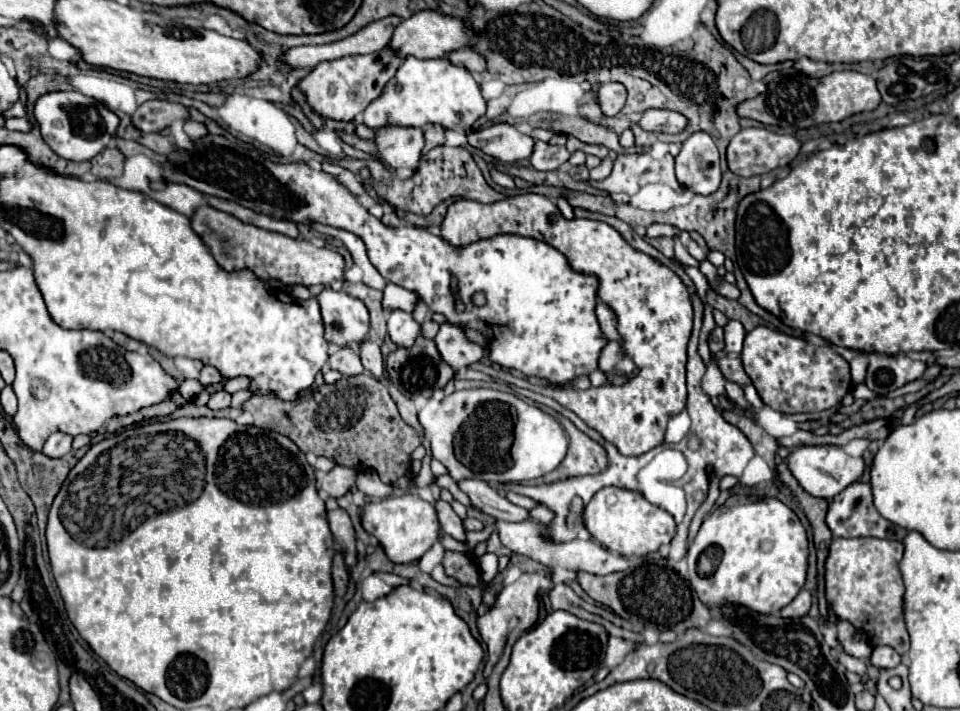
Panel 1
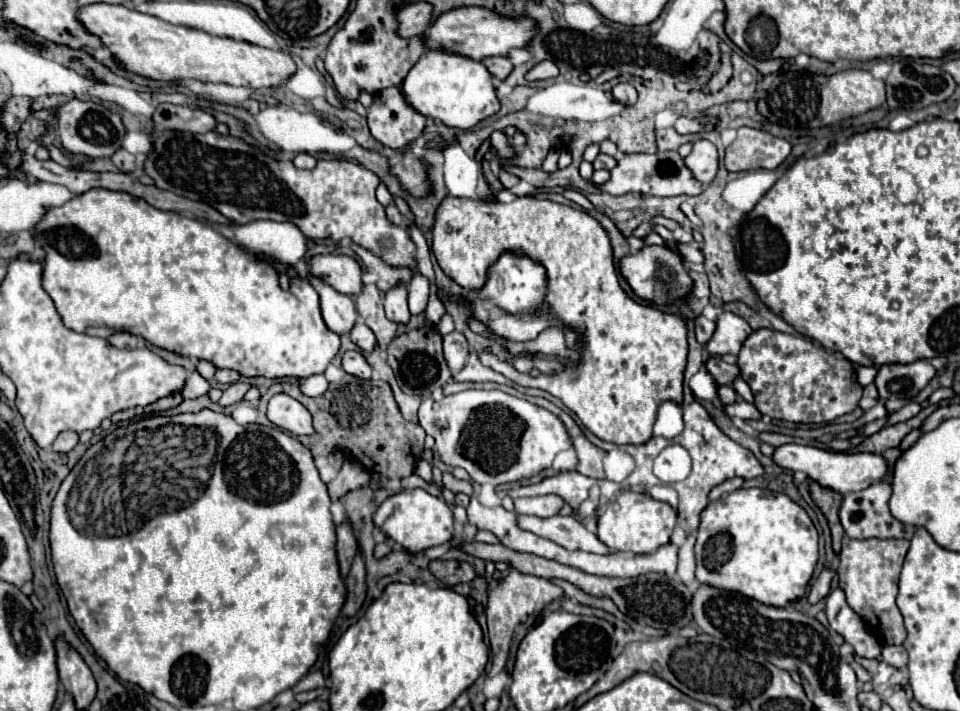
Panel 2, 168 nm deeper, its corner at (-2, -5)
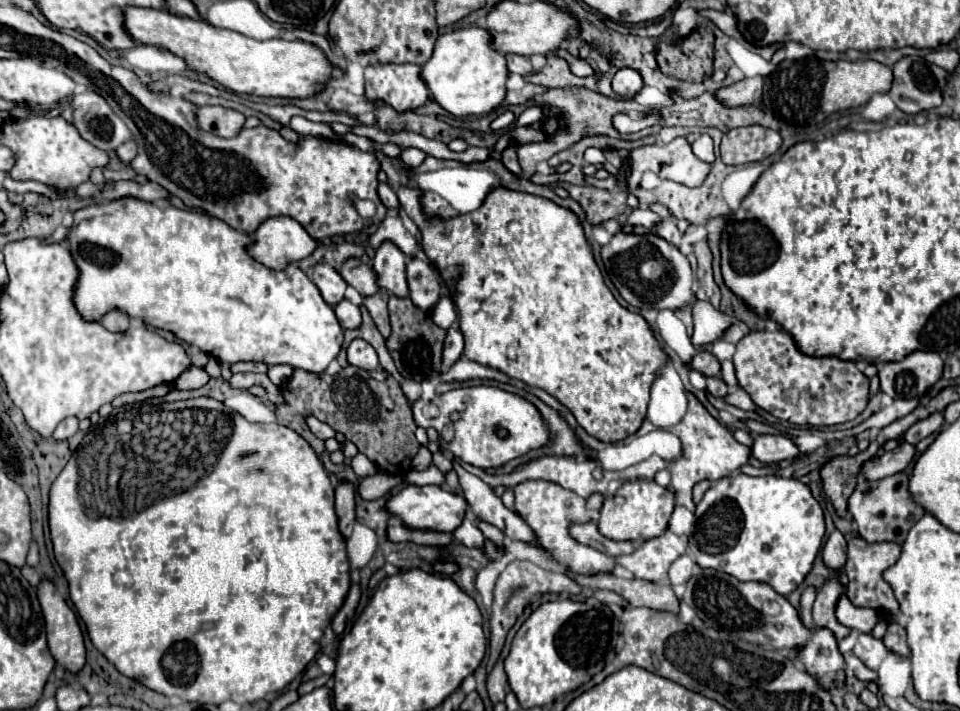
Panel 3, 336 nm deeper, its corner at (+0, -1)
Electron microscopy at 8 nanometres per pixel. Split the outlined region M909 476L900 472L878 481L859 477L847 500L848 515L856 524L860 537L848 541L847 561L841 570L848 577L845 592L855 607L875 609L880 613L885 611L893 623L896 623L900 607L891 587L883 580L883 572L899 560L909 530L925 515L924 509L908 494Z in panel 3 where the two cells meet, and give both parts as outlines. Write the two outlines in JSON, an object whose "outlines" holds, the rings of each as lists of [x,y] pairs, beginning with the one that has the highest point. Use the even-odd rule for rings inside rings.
{"outlines":[[[[900,472],[878,481],[858,478],[857,486],[847,500],[847,510],[859,536],[867,543],[893,541],[903,544],[911,527],[925,515],[924,509],[915,504],[911,494],[908,494],[909,476]]],[[[855,537],[848,541],[847,561],[841,570],[848,577],[848,586],[845,592],[855,607],[875,609],[880,613],[887,613],[890,620],[896,623],[897,614],[900,611],[899,602],[891,587],[883,580],[883,572],[899,560],[902,544],[893,541],[867,543],[861,537]]]]}

